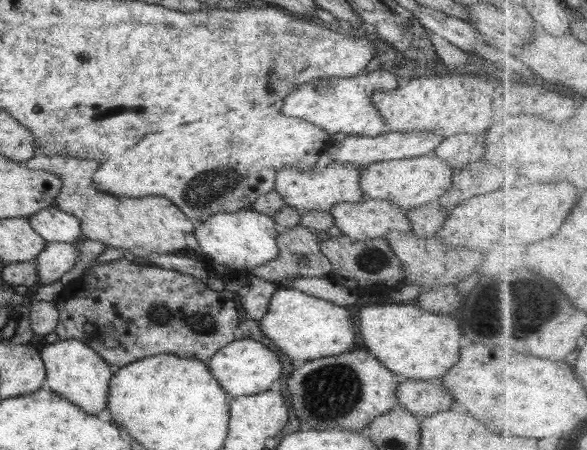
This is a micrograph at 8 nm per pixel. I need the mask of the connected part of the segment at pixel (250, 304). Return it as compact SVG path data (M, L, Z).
M252 275L248 276L248 284L244 292L241 293L240 304L248 318L259 322L266 315L268 304L279 285Z

